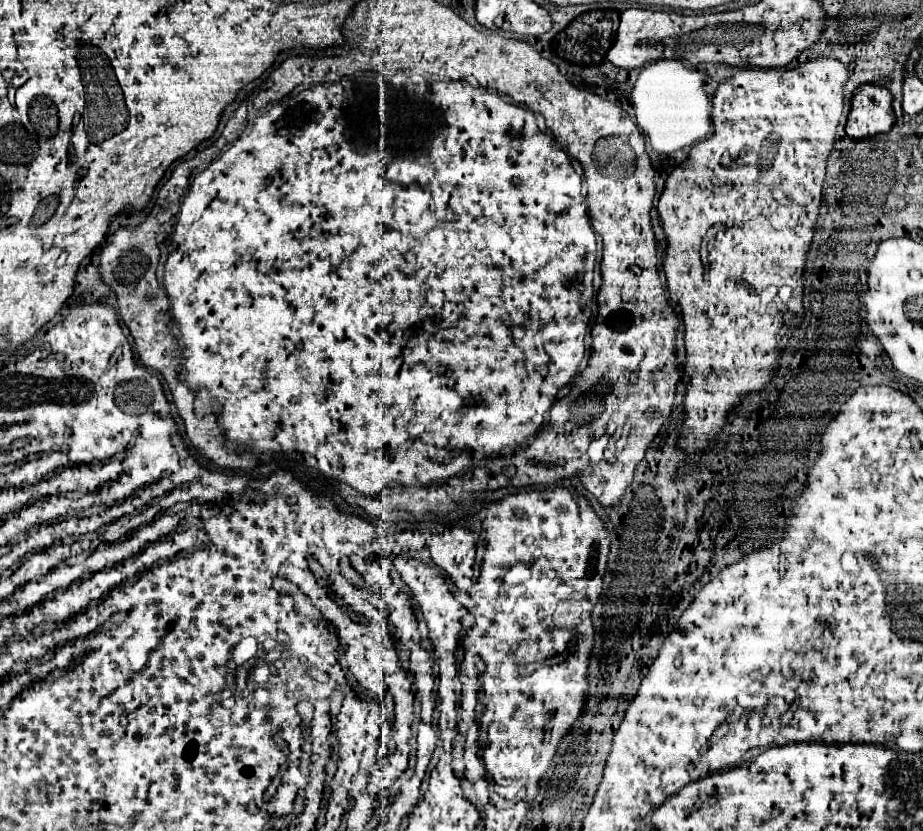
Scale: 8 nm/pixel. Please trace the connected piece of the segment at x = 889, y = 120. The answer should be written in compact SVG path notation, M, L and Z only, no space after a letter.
M861 86L855 90L845 132L853 140L887 134L895 124L893 96L883 86Z

